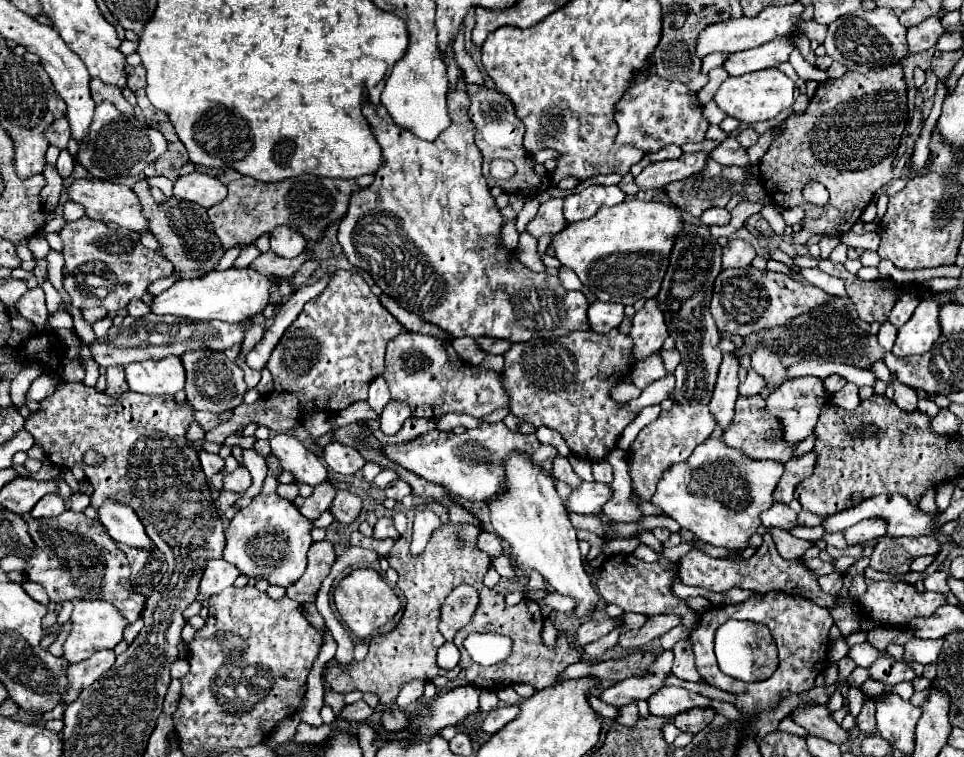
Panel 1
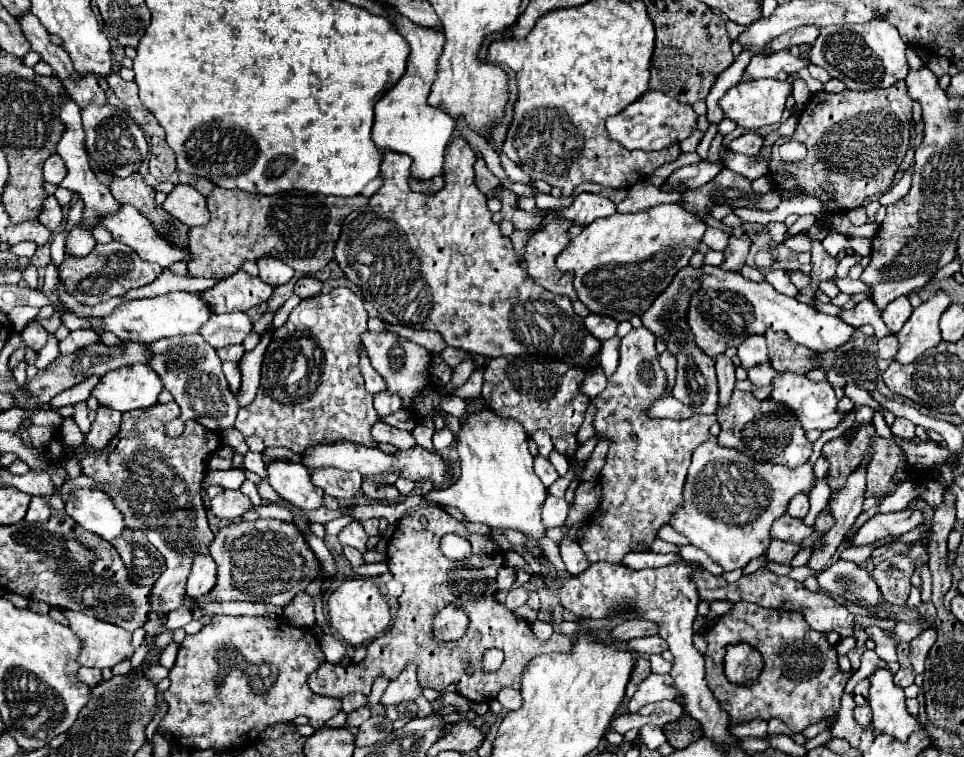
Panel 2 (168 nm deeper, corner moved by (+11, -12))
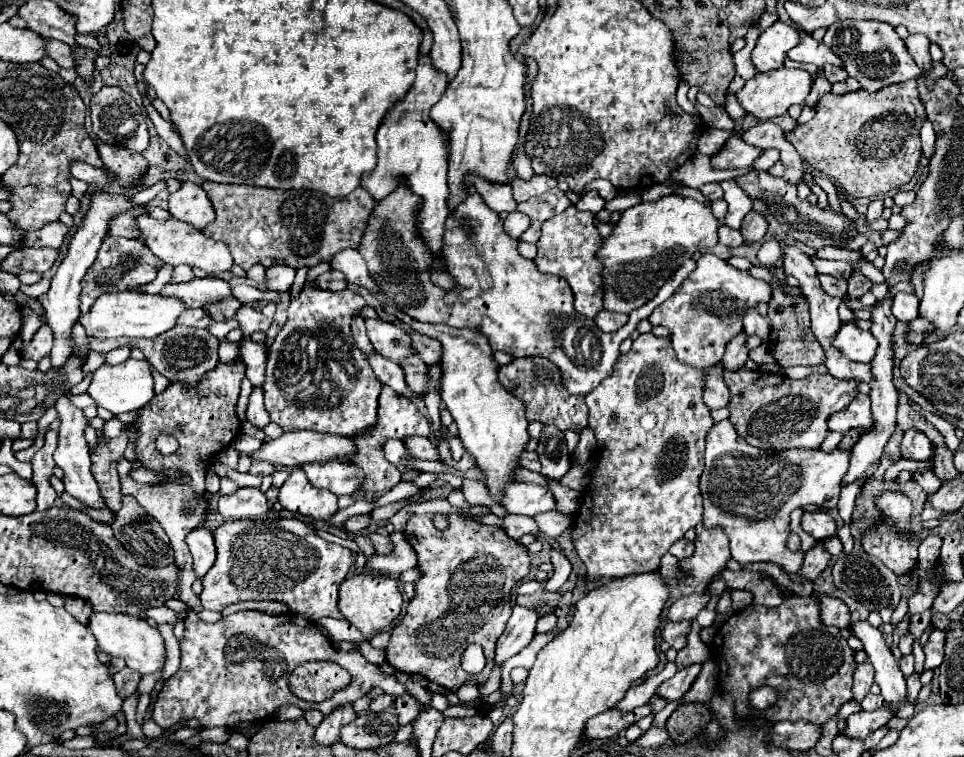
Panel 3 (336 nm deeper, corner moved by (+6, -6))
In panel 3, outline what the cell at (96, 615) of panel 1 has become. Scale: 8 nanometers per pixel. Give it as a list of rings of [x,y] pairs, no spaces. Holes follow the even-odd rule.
[[[95,612],[91,616],[89,628],[93,636],[99,642],[99,648],[107,652],[113,658],[123,658],[129,668],[137,670],[139,674],[153,674],[163,670],[165,666],[165,642],[163,636],[159,634],[157,628],[149,626],[147,620],[139,616],[129,616],[129,614],[107,614],[107,612]]]

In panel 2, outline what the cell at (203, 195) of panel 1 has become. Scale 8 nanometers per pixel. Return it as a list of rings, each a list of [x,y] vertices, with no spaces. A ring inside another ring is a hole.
[[[176,184],[176,188],[168,194],[162,206],[186,226],[200,226],[206,224],[210,218],[206,198],[188,184]]]

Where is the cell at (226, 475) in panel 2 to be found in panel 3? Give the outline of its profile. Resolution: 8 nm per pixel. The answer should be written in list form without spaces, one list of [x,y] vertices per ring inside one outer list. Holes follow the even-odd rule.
[[[253,462],[251,470],[249,470],[249,474],[253,474],[253,476],[267,476],[273,472],[275,472],[275,466],[269,462]]]

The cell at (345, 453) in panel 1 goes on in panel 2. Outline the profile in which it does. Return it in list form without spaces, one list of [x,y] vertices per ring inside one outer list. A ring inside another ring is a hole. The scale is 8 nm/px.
[[[336,468],[312,470],[312,482],[334,498],[352,498],[360,490],[362,476]]]

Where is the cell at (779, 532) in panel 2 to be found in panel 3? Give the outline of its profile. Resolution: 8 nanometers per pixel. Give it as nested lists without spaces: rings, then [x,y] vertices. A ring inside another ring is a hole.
[[[815,510],[815,512],[805,512],[803,514],[803,520],[801,520],[801,526],[807,534],[811,534],[815,540],[825,540],[825,538],[831,538],[837,534],[837,524],[835,520],[827,514],[827,512],[821,512],[821,510]]]

